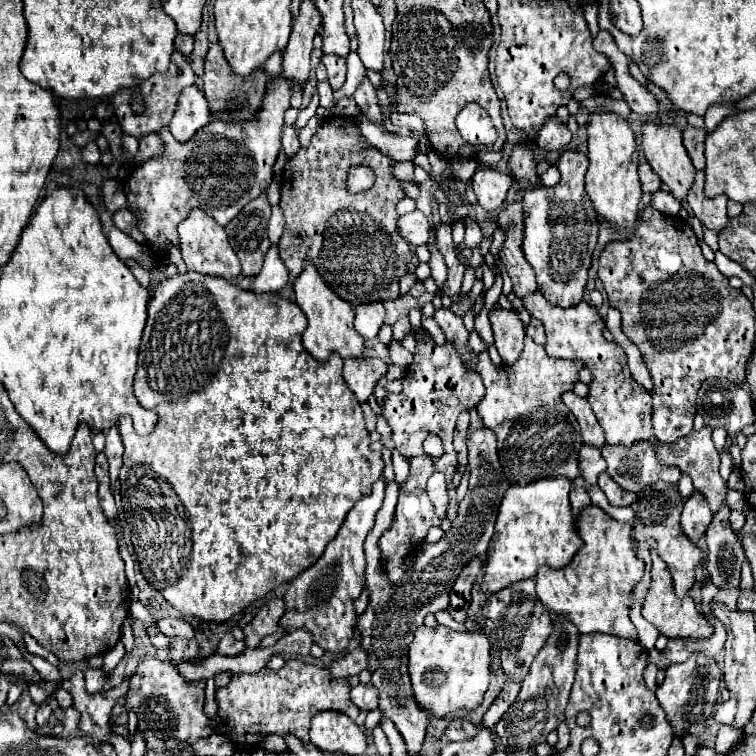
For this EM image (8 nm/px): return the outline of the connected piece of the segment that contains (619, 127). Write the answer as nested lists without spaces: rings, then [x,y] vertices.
[[[592,113],[588,121],[588,159],[586,193],[598,217],[612,229],[622,231],[636,223],[638,203],[642,197],[638,181],[638,145],[636,135],[626,119],[614,113]]]

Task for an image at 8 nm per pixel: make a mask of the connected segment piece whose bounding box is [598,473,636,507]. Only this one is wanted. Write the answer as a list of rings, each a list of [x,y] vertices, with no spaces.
[[[600,473],[598,477],[598,485],[600,489],[606,493],[610,505],[616,505],[616,507],[624,507],[624,505],[632,505],[636,501],[636,495],[618,487],[618,483],[612,481],[612,477],[608,473]]]

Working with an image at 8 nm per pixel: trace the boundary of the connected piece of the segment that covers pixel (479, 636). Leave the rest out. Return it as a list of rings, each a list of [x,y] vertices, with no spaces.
[[[436,625],[434,629],[418,627],[414,641],[410,643],[410,651],[408,651],[408,673],[410,673],[412,691],[416,695],[416,701],[420,703],[420,707],[424,707],[426,711],[430,711],[436,717],[454,715],[462,707],[476,709],[482,703],[484,693],[490,683],[490,661],[492,661],[490,641],[484,633],[454,631],[444,625]]]

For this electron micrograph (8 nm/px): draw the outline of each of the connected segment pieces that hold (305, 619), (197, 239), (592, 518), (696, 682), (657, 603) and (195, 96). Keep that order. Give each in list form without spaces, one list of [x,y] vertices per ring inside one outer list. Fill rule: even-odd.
[[[384,475],[372,485],[372,491],[364,495],[352,511],[348,511],[336,539],[328,543],[324,555],[308,567],[300,577],[292,579],[284,601],[286,601],[286,615],[280,619],[280,627],[274,633],[274,639],[280,639],[290,629],[306,627],[314,635],[314,643],[318,643],[322,649],[332,653],[342,653],[352,637],[354,637],[354,623],[356,613],[352,601],[362,593],[364,589],[364,539],[368,531],[374,527],[376,511],[380,509],[384,499]]]
[[[198,207],[190,209],[188,217],[184,221],[180,221],[178,235],[180,235],[182,259],[184,259],[188,269],[198,271],[198,273],[218,275],[224,279],[234,279],[240,273],[240,261],[228,243],[228,235],[224,233],[224,227],[218,225],[210,215],[206,215]]]
[[[588,505],[576,515],[576,529],[582,539],[582,547],[578,549],[578,555],[562,567],[562,569],[552,569],[550,565],[544,565],[538,569],[536,575],[536,593],[544,607],[548,611],[556,613],[566,613],[580,629],[580,633],[610,633],[610,635],[620,635],[628,639],[636,639],[636,629],[628,617],[628,605],[630,605],[630,591],[632,587],[642,579],[644,575],[644,561],[636,555],[636,539],[632,537],[632,527],[626,523],[620,523],[612,519],[606,511],[602,511],[598,505]]]
[[[688,659],[686,663],[672,663],[666,669],[666,679],[658,687],[656,697],[660,705],[664,707],[668,721],[674,727],[674,733],[678,735],[680,731],[688,729],[696,721],[704,721],[712,715],[716,703],[718,703],[718,691],[720,691],[720,681],[722,677],[706,677],[710,673],[708,663],[702,659]]]
[[[650,549],[650,557],[652,557],[652,583],[650,583],[650,589],[644,599],[644,607],[642,607],[644,619],[650,621],[652,625],[656,625],[660,629],[660,633],[666,637],[710,637],[714,627],[698,611],[694,599],[690,595],[686,595],[684,599],[676,597],[668,565],[660,559],[660,555],[654,549]]]
[[[196,85],[186,87],[180,93],[176,113],[170,121],[170,133],[180,141],[188,141],[200,127],[210,123],[212,113],[206,97],[196,89]]]

